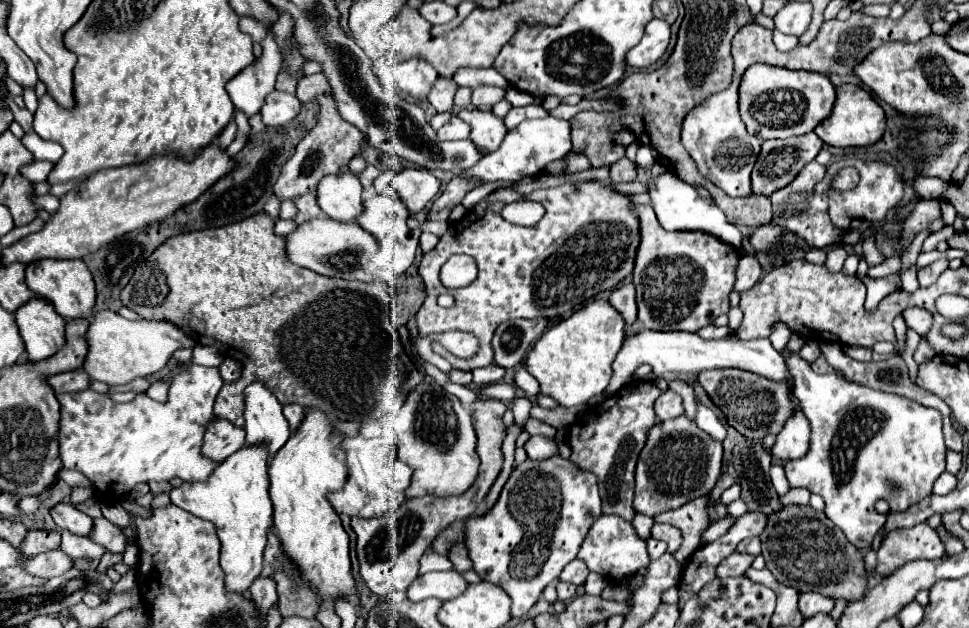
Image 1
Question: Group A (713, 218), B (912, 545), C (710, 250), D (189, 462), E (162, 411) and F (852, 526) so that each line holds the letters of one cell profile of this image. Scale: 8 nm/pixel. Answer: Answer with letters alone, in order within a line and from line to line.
A
B
C
D E
F

